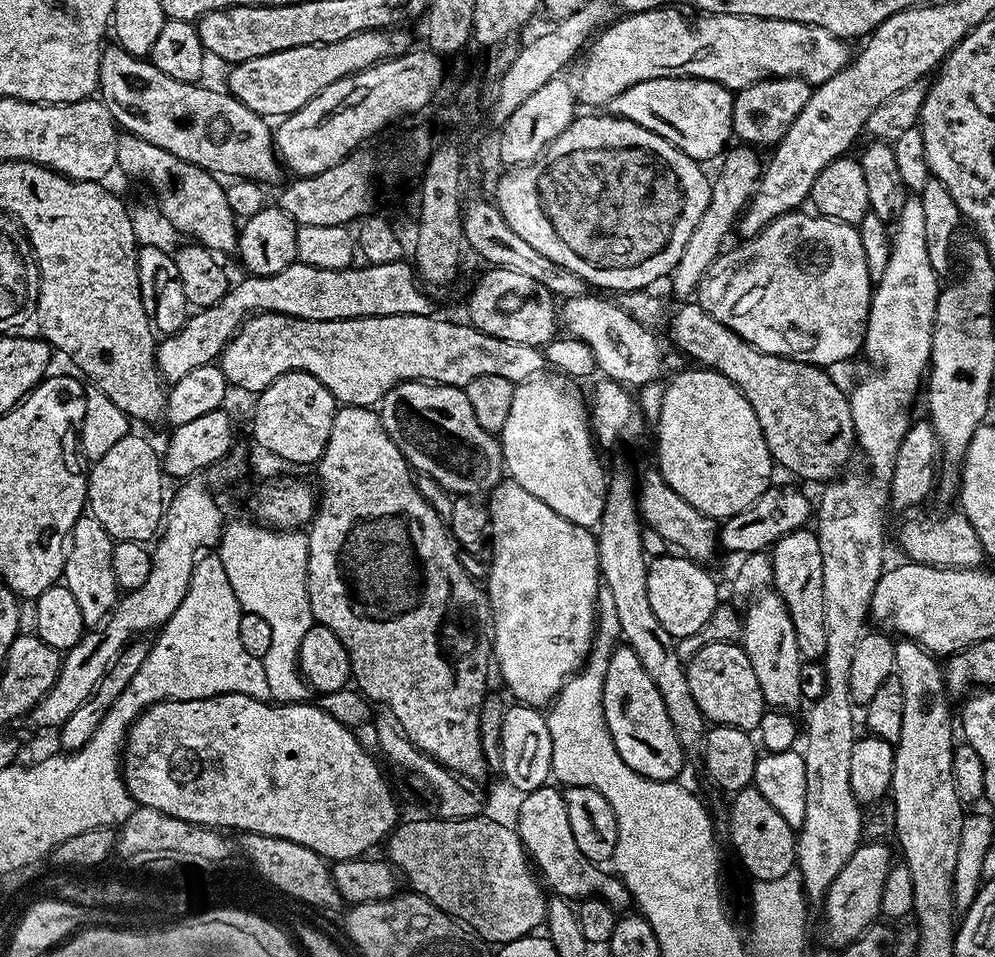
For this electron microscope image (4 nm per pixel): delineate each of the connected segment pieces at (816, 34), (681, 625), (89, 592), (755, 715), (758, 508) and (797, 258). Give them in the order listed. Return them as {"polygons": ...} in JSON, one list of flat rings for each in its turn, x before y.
{"polygons":[[[665,6,649,12,633,12,609,24,587,45,583,53,584,65,580,68,580,77,574,80,574,91,579,103,606,106,618,94,622,94,622,90,638,82,671,76,713,80,715,84,729,90,739,90,759,80,769,80,775,76,801,76,815,86,829,80,842,67,841,61,832,60,831,54,828,53,834,44,834,37,813,24,715,14,704,14,696,19,700,20,691,24,682,13,675,12,671,6]],[[667,554,649,559,646,574,646,594,650,594,650,610,658,622,666,626,671,636,681,638,698,634,710,622,722,597,716,593,716,580,707,572,703,563,689,560,683,554]],[[81,514,74,522,71,537,64,554,64,575,62,583,78,601,85,625,96,626,116,607,118,589,112,565,113,538,90,514]],[[722,640,702,646,692,659,687,661,686,671,690,694,694,702,698,702,698,710,705,721,716,726,725,724,731,728,741,728,749,734,759,729,766,711,762,686,758,686,754,666,750,666,750,658,746,658,739,643]],[[769,486,761,496,740,513,725,519,718,528,718,544,728,552,763,552,771,549,786,534,805,527,813,515,814,508,796,488,776,488]],[[793,210,785,212,784,215,776,220,771,220,757,236,747,237,737,248,729,247,721,251,716,260,706,270,699,288,696,290,695,299,708,311,722,326,734,330,750,346,762,350,766,354,775,356,790,356,793,360,804,360,807,364,818,364,829,366,828,364,840,364,843,360,848,360,857,351,864,347,864,331,868,328,868,311,872,301,872,289,874,281,870,270,866,266,866,250,862,250,862,238,860,237,859,227,843,224,841,220,832,220,829,216,811,214,807,216,804,210]]]}

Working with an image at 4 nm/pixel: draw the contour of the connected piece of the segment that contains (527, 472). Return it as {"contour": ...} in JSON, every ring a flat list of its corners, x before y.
{"contour":[[541,374,530,380,521,380,513,387,510,414,506,414,506,426,498,433,500,451,504,453,504,467,511,480,518,482,522,490,530,490,534,498,542,498,542,502,546,502,554,514,562,514,562,518,570,522,580,520,578,526,592,530,602,518,604,495,608,489,606,468,604,472,596,457,598,448,594,443,585,397,583,400,563,375,548,375]]}

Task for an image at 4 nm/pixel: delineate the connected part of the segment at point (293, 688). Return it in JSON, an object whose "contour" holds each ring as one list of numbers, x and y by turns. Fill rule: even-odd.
{"contour":[[256,522,249,523,229,523,223,529,218,555,222,558,222,566,226,566,226,575,230,578,230,586,234,586,234,594,238,594,238,602,256,600,252,608,256,608,258,618,270,626,270,649,261,660,272,700,279,705,302,704,309,699,310,689,298,671,298,657,302,638,306,638,306,630,310,630,314,623,308,593,308,538,300,530,273,530]]}

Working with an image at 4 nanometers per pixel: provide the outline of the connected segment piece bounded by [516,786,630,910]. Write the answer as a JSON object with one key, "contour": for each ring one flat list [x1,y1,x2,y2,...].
{"contour":[[545,786,533,792,523,793,521,808,518,810,518,822,516,832,520,835,520,841,524,843,524,850,528,853,535,871,542,877,543,883,551,891,569,902,579,902,590,896,598,896,614,909,624,910,630,904,628,888,620,881,619,876,605,870,601,865,590,862,582,850,578,850,578,842,574,842,574,830,570,830,570,814,566,814,566,802,564,793,559,787]]}

